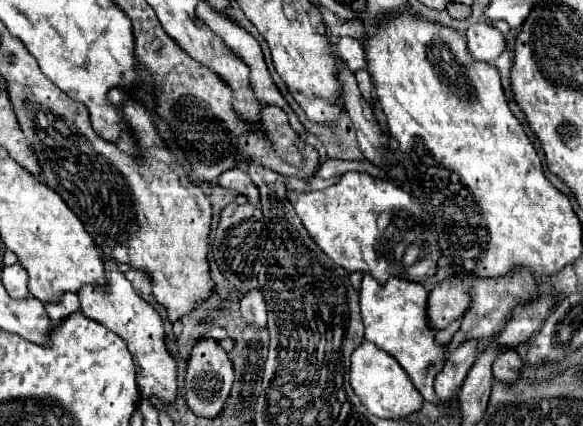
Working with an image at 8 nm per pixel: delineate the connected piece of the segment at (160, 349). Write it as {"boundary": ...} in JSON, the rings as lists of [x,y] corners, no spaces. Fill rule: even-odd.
{"boundary":[[[106,259],[104,265],[106,265],[106,277],[108,277],[108,291],[104,291],[102,287],[86,285],[78,295],[66,293],[60,305],[46,305],[50,319],[56,325],[60,325],[64,317],[80,311],[80,303],[82,303],[82,313],[86,317],[98,321],[100,325],[104,325],[106,329],[110,329],[112,333],[120,335],[126,341],[128,351],[132,353],[132,359],[136,365],[136,383],[142,399],[156,397],[162,403],[174,403],[178,393],[176,359],[170,355],[166,347],[166,333],[164,333],[164,323],[160,315],[134,291],[132,283],[118,271],[118,265],[114,261]]]}

